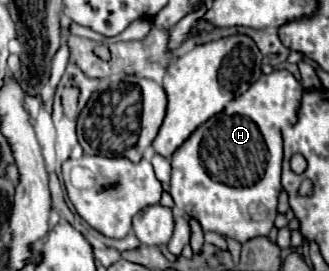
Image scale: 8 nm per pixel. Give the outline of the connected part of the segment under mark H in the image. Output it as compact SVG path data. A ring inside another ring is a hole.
M273 70L261 76L249 86L239 98L231 100L223 112L211 116L203 126L199 126L185 144L171 156L171 190L175 206L189 216L193 216L203 230L217 232L221 236L235 238L237 242L247 242L257 236L267 236L273 228L277 216L277 196L281 192L281 160L283 160L283 140L281 126L293 124L297 120L297 108L303 94L301 82L293 78L287 70Z

